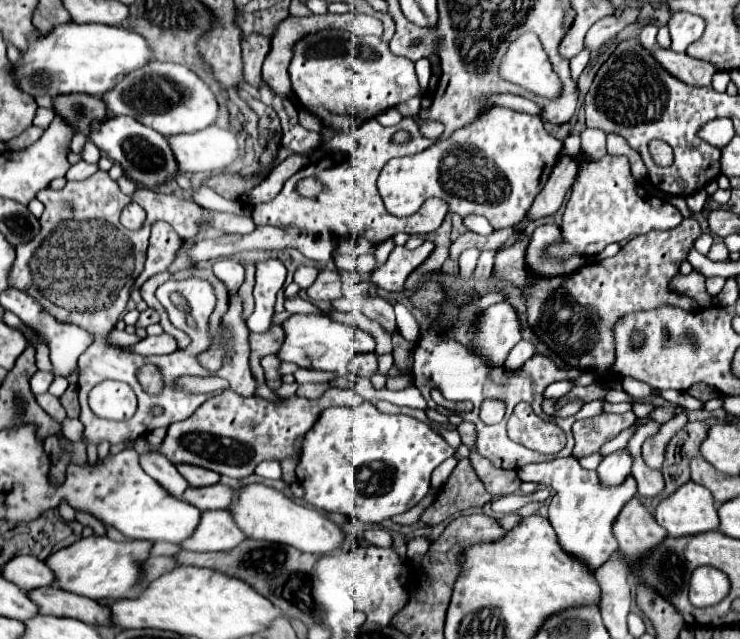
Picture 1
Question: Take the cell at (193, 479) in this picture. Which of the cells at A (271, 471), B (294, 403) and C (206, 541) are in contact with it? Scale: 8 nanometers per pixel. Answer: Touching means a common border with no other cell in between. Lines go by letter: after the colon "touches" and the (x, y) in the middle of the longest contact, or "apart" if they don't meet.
A: apart
B: touches (199, 466)
C: apart

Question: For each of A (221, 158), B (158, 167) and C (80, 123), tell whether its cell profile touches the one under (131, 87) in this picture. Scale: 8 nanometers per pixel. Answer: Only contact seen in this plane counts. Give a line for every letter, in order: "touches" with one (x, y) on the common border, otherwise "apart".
A: touches (187, 132)
B: touches (140, 122)
C: touches (104, 104)

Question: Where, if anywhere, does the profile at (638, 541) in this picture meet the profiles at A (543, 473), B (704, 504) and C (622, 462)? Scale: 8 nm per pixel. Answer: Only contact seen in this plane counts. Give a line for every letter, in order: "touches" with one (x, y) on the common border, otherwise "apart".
A: touches (614, 521)
B: touches (660, 524)
C: apart

